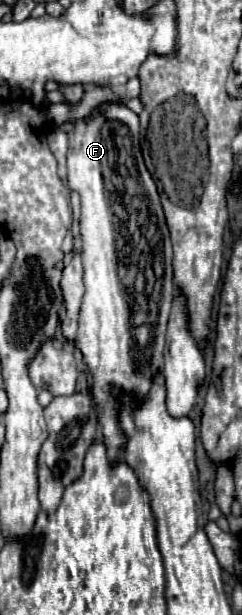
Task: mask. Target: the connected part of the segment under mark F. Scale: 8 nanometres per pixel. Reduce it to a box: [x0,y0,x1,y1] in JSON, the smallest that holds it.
[68,104,174,460]

